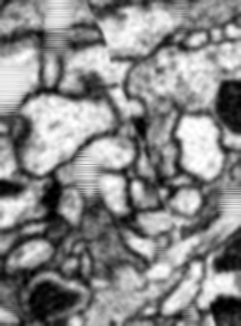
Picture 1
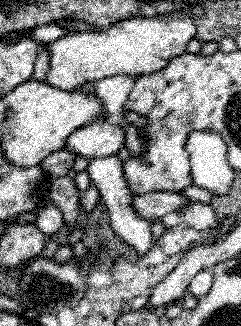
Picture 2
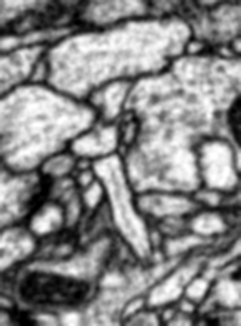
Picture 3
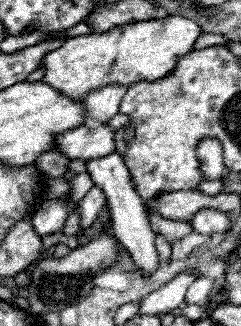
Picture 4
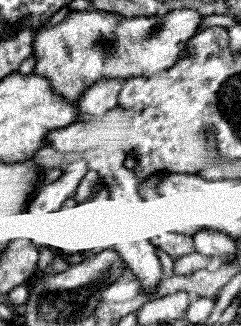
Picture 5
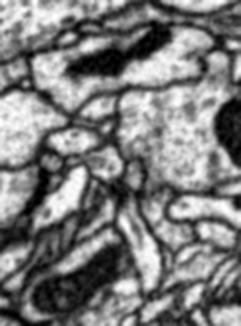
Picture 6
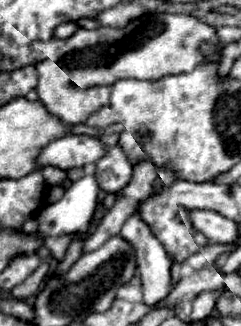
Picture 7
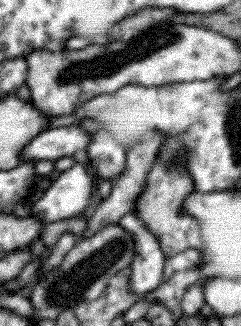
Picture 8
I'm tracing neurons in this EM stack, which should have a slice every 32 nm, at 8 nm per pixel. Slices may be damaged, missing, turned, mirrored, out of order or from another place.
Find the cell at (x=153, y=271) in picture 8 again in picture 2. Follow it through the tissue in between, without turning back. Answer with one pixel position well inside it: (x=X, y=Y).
(x=107, y=173)

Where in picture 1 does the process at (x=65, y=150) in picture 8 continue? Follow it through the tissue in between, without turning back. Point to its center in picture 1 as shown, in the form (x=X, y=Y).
(x=111, y=152)

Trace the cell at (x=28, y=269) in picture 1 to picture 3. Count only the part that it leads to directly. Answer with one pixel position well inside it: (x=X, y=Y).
(x=13, y=247)

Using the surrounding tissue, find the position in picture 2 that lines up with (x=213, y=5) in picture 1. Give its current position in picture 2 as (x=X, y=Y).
(x=224, y=15)

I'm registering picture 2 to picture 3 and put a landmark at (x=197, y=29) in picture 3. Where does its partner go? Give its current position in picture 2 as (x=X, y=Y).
(x=203, y=26)

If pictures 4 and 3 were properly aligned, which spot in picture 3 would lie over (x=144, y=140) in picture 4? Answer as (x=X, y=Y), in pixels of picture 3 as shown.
(x=141, y=136)

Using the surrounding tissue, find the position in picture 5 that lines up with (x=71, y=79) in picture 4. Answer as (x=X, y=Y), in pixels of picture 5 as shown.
(x=67, y=63)

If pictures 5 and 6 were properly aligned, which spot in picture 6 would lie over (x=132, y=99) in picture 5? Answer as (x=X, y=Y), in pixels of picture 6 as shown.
(x=132, y=107)

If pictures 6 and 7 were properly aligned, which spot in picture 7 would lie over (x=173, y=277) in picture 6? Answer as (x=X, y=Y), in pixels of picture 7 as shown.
(x=181, y=283)

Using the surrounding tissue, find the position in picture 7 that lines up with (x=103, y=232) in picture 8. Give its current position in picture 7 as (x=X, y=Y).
(x=108, y=242)

